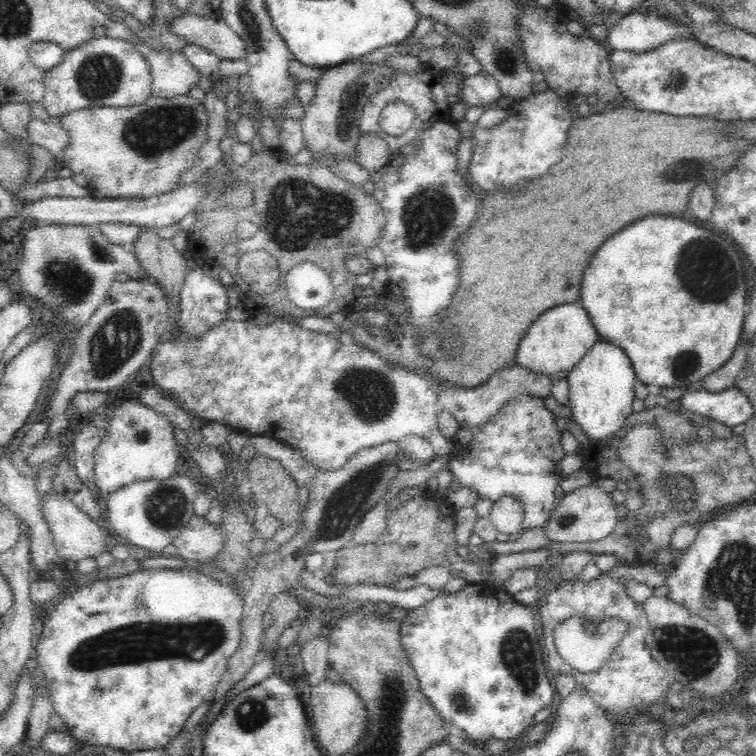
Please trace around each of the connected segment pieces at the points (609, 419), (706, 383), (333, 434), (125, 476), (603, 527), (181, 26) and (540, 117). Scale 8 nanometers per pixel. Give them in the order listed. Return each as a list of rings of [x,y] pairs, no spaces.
[[[598,338],[597,342],[580,356],[568,370],[568,408],[572,419],[581,426],[587,438],[591,441],[604,440],[627,426],[633,415],[635,400],[634,385],[635,368],[627,352],[620,345]]]
[[[741,340],[737,350],[732,354],[721,368],[714,369],[709,375],[702,378],[702,388],[710,392],[722,392],[727,388],[734,386],[736,376],[740,374],[740,368],[744,364],[747,356],[747,344],[745,340]]]
[[[276,318],[272,324],[262,327],[256,326],[252,319],[226,319],[223,323],[220,324],[220,328],[216,328],[208,336],[204,336],[200,340],[200,344],[186,344],[185,338],[183,338],[180,331],[177,335],[171,334],[169,337],[167,336],[156,346],[149,364],[149,372],[155,387],[158,390],[168,391],[175,398],[179,398],[186,405],[186,409],[196,411],[196,415],[202,417],[203,421],[220,420],[231,426],[236,432],[248,432],[251,435],[268,435],[278,440],[283,440],[297,448],[306,460],[311,460],[319,471],[342,468],[342,465],[347,460],[350,460],[357,450],[381,445],[388,441],[396,443],[406,434],[418,434],[429,438],[436,456],[446,455],[452,450],[452,447],[447,443],[446,438],[437,426],[438,414],[440,413],[437,410],[438,388],[432,386],[432,383],[428,382],[428,379],[422,377],[422,375],[414,375],[410,371],[400,369],[400,367],[388,367],[388,363],[384,363],[384,359],[380,359],[380,355],[376,355],[374,351],[361,348],[349,341],[344,342],[338,339],[334,333],[300,330],[295,328],[292,322],[289,323],[288,321],[280,320],[280,318]]]
[[[126,400],[112,410],[107,420],[108,424],[102,431],[100,444],[96,446],[93,456],[93,476],[101,498],[134,480],[150,480],[153,477],[162,480],[174,475],[184,445],[176,440],[176,429],[166,416],[158,414],[146,404]]]
[[[596,484],[576,488],[573,492],[559,493],[548,520],[542,526],[544,536],[557,543],[602,540],[615,527],[616,508],[614,499]]]
[[[184,15],[171,24],[171,29],[183,36],[187,44],[207,49],[220,60],[240,60],[247,56],[247,45],[243,37],[217,16],[206,18],[198,15]]]
[[[553,90],[533,94],[518,100],[508,108],[508,118],[494,128],[484,130],[475,125],[472,132],[473,153],[467,176],[483,191],[492,188],[516,188],[528,176],[548,172],[560,156],[564,156],[564,140],[574,117],[568,113],[568,103]]]

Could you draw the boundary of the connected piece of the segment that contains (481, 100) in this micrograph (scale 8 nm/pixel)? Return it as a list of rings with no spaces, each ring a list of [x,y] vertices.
[[[483,70],[475,76],[460,78],[459,101],[468,107],[491,104],[502,96],[497,80]]]

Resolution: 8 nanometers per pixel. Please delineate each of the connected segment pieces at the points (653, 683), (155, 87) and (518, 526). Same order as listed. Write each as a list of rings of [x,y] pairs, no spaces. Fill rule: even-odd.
[[[602,572],[594,580],[579,580],[574,578],[560,582],[546,593],[546,601],[539,608],[545,640],[544,648],[548,650],[549,668],[558,675],[564,672],[575,678],[576,685],[586,685],[591,693],[592,700],[596,704],[603,704],[608,714],[618,722],[633,713],[646,711],[645,708],[666,701],[667,689],[674,681],[673,676],[658,661],[652,658],[652,653],[647,645],[649,620],[645,613],[643,601],[636,600],[630,592],[627,592],[628,579],[608,578],[606,572]],[[569,618],[585,618],[595,622],[608,619],[618,619],[626,623],[626,632],[620,636],[608,658],[590,672],[580,672],[570,666],[557,651],[554,631],[560,623]]]
[[[144,41],[139,42],[139,52],[147,57],[152,68],[152,95],[160,99],[174,99],[188,95],[200,80],[201,72],[182,53],[154,51]]]
[[[501,496],[493,502],[488,516],[498,533],[510,535],[522,530],[524,512],[521,500],[511,496]]]

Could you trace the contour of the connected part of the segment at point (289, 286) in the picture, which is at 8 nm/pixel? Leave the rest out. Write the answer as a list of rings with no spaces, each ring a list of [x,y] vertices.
[[[312,262],[293,267],[284,278],[289,301],[302,309],[320,309],[333,298],[334,290],[329,275]]]

